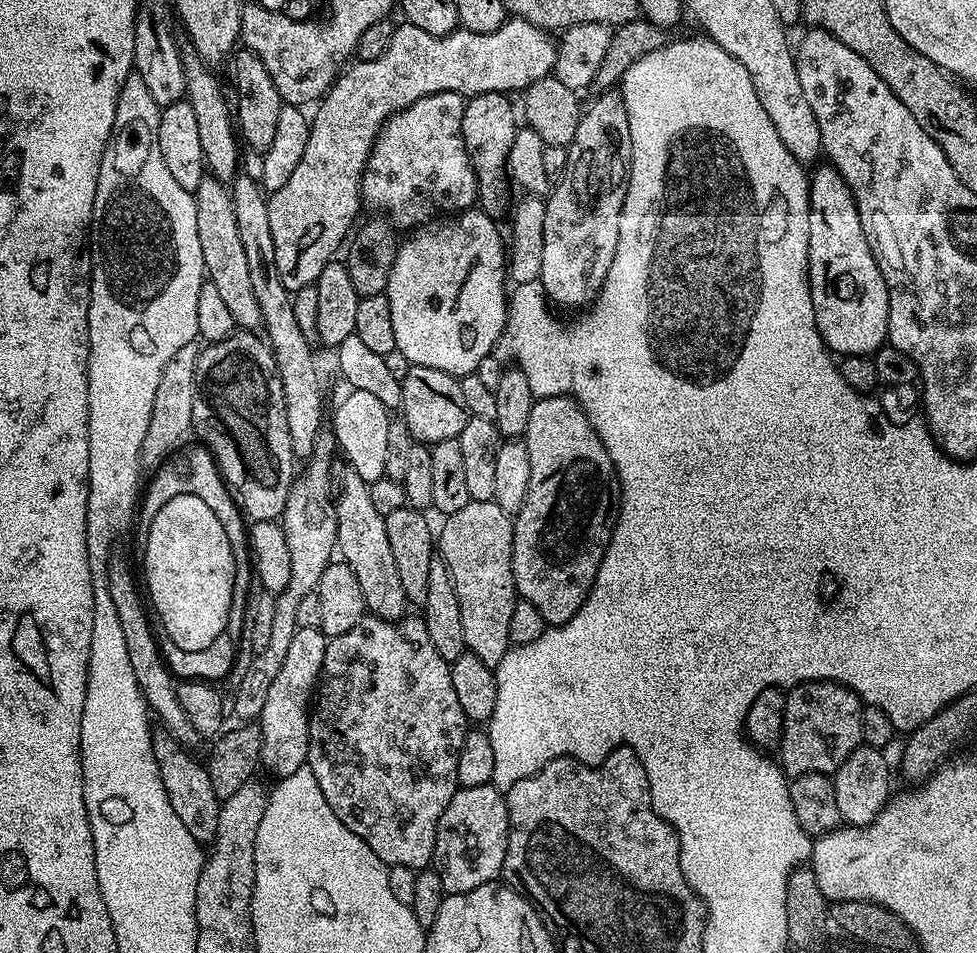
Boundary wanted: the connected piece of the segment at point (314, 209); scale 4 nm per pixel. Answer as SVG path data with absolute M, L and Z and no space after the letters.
M519 18L505 19L504 25L490 34L457 30L449 36L435 36L407 22L401 25L393 31L390 46L382 55L373 60L353 63L337 76L323 100L315 105L316 117L313 115L310 120L306 154L302 154L302 162L298 162L286 186L267 197L270 235L274 238L274 262L278 278L282 278L282 286L286 286L289 293L295 294L300 288L315 284L318 274L322 274L322 266L329 264L337 255L340 243L342 248L349 239L357 223L356 215L362 209L360 183L368 156L380 137L380 129L394 113L409 108L418 102L418 98L439 92L458 92L465 98L483 92L519 93L549 75L556 67L557 41L544 29L535 28L530 22Z

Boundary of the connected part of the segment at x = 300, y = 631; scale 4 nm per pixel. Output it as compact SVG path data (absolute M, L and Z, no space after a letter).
M297 628L294 642L290 642L290 651L270 694L266 694L266 704L258 717L258 727L262 734L262 754L260 763L263 771L273 772L276 778L294 774L294 770L305 767L308 763L308 718L310 705L318 687L322 662L326 658L326 646L329 637L319 628Z

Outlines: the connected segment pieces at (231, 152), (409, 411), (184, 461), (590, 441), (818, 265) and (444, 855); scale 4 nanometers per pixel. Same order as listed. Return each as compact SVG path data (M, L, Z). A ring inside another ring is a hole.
M195 50L180 53L186 74L186 99L194 106L197 115L198 135L202 141L202 154L207 171L217 180L231 182L236 179L241 167L241 151L238 150L238 136L234 131L234 114L230 109L230 100L224 97L224 88L216 76L211 76L209 65L200 59Z
M426 366L409 367L406 378L400 381L402 398L399 411L410 430L413 441L433 445L443 440L457 439L470 418L462 402L460 381L442 370Z
M195 442L187 448L181 446L172 455L167 456L160 467L151 473L152 481L147 481L142 492L142 499L138 504L138 515L134 520L134 528L140 534L147 534L150 530L150 522L154 522L154 514L170 502L170 498L178 498L178 494L194 494L214 510L214 515L218 522L226 530L226 538L230 538L230 550L234 554L234 594L232 595L232 609L228 615L226 626L206 650L184 650L186 656L165 656L164 661L168 664L173 676L185 680L202 680L205 682L220 682L227 677L232 669L232 663L236 660L236 643L240 640L241 632L245 631L244 626L244 606L250 599L250 587L248 583L253 583L254 572L250 567L250 549L248 546L248 529L246 517L241 512L240 507L234 502L234 498L228 492L228 487L224 485L222 474L218 470L216 460L212 453L208 451L203 443Z
M541 396L533 403L530 410L530 422L523 434L523 442L530 454L530 486L526 486L526 502L522 502L522 510L515 513L512 525L512 569L514 570L514 582L516 583L516 594L519 599L530 602L530 606L536 607L538 614L542 614L545 625L559 626L570 622L574 614L586 602L590 590L594 586L594 578L598 574L598 566L602 566L602 558L606 554L606 546L612 537L612 531L616 525L616 513L618 511L618 500L614 495L614 477L616 471L610 462L610 454L602 446L602 438L594 430L594 426L586 418L586 414L580 409L580 403L571 396Z
M824 162L813 167L808 182L810 202L810 242L808 243L808 285L812 291L812 305L816 328L828 351L840 356L872 356L885 347L888 339L888 287L878 270L878 262L870 250L870 242L858 218L858 206L850 186L831 164Z
M495 784L457 787L450 806L438 818L431 867L438 874L445 893L466 894L478 886L501 879L508 849L508 801Z

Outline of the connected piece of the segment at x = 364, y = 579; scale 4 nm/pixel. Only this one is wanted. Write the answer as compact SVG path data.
M345 467L344 473L338 476L338 491L335 493L336 521L338 530L336 531L336 547L343 563L354 570L354 578L358 578L358 586L362 586L362 598L364 607L371 615L381 616L384 620L397 621L409 611L410 605L406 598L406 590L402 590L402 581L398 579L398 565L394 563L394 554L390 551L390 538L386 538L385 516L378 514L373 500L370 498L369 484L354 469Z

